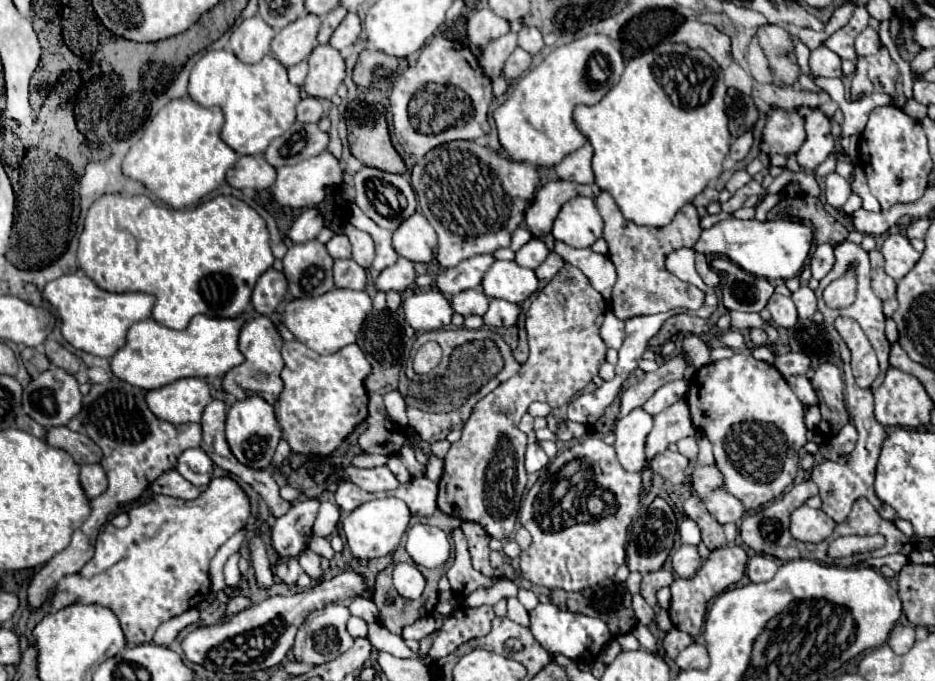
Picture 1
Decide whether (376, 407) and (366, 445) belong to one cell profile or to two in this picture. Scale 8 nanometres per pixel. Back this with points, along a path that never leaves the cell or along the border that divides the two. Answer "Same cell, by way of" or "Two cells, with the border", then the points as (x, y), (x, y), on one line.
Same cell, by way of (377, 425)

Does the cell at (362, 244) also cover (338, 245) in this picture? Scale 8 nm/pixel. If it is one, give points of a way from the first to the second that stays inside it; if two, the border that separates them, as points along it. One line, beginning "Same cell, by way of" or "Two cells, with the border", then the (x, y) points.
Two cells, with the border (344, 233), (344, 235), (347, 236), (347, 238), (349, 238), (352, 246), (352, 254), (350, 259)

